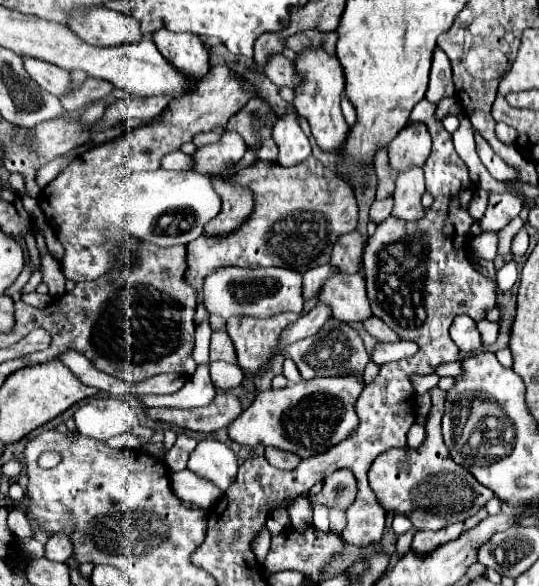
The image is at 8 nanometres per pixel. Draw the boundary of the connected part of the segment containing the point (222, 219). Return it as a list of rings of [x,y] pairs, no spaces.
[[[222,176],[214,178],[214,186],[222,198],[222,210],[216,218],[212,218],[212,222],[208,222],[204,234],[222,236],[222,234],[230,234],[230,230],[236,224],[246,222],[248,210],[252,210],[252,194],[246,188],[232,186]]]

